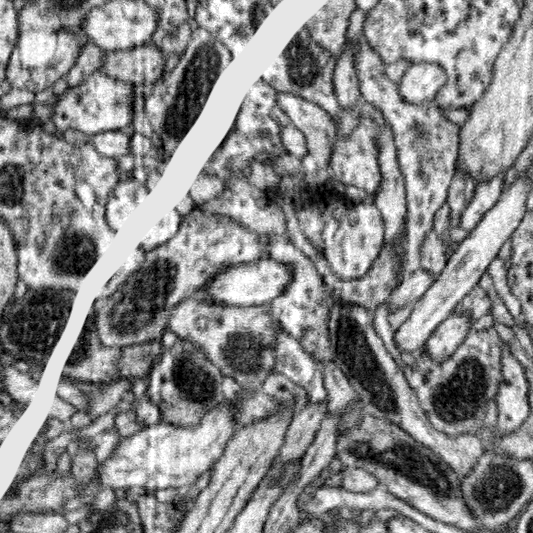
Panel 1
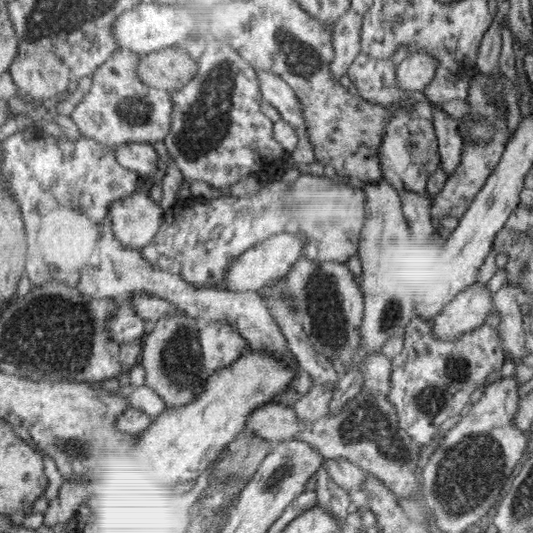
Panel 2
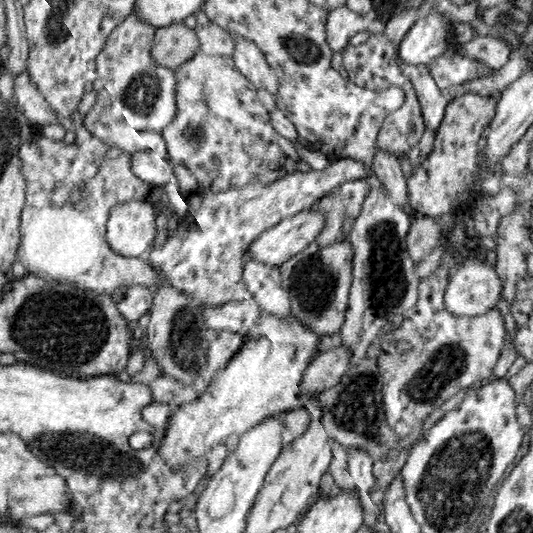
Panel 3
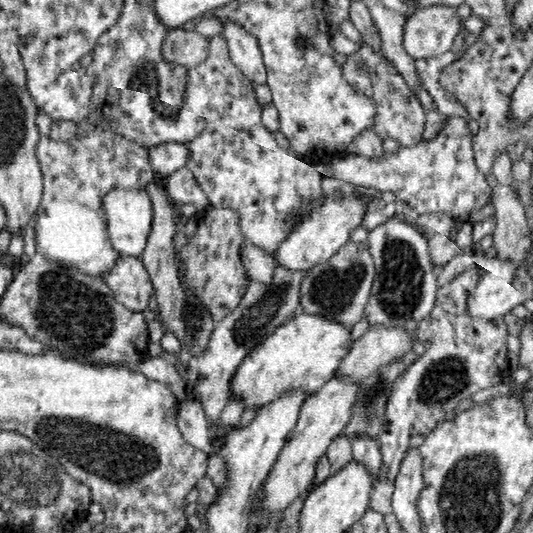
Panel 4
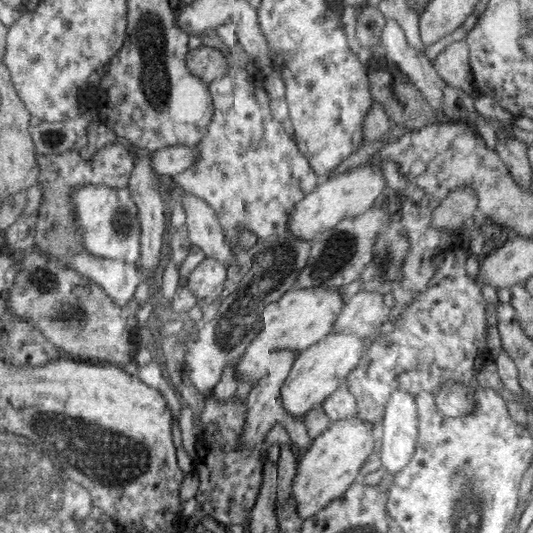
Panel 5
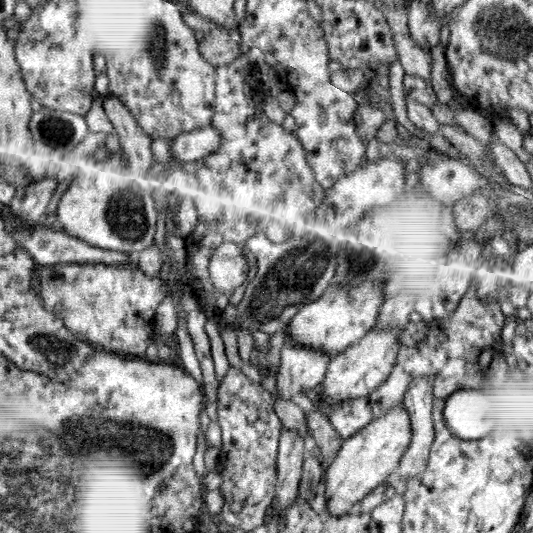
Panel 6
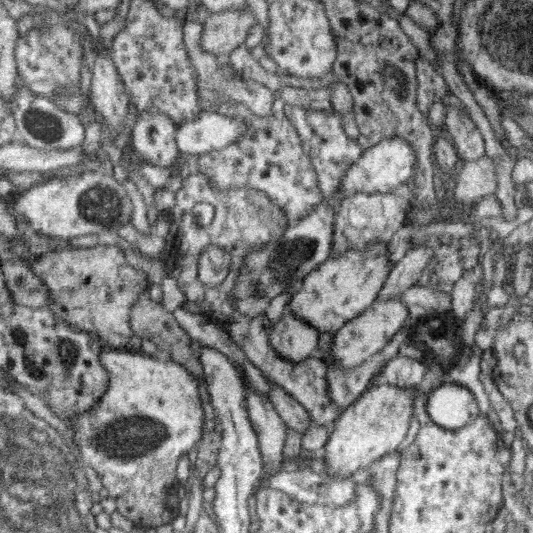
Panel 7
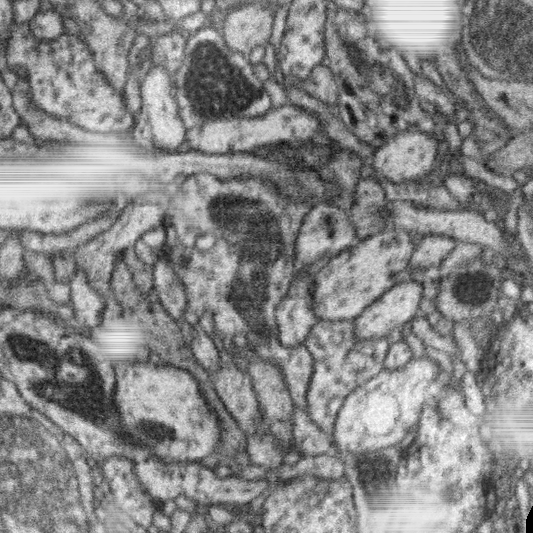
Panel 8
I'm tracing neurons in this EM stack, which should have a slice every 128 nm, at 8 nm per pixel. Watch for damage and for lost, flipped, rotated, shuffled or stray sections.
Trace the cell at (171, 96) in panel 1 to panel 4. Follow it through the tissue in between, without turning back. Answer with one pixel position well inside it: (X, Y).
(243, 161)

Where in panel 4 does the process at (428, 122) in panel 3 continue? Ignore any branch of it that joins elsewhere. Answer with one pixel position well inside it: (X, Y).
(391, 24)

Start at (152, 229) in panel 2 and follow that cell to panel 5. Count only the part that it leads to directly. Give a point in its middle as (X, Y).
(109, 223)

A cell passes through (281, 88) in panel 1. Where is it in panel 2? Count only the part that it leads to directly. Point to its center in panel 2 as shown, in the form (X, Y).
(346, 129)

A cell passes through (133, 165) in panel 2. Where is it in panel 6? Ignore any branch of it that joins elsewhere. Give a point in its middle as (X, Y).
(192, 147)

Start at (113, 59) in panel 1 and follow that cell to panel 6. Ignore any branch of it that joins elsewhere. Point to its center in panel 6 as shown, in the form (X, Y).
(222, 46)

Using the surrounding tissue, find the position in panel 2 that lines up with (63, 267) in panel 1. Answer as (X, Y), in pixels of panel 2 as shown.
(70, 278)

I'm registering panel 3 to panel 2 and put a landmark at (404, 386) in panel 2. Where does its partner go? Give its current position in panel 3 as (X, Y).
(400, 379)

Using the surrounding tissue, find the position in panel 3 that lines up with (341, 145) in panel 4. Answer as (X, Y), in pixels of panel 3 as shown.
(349, 142)

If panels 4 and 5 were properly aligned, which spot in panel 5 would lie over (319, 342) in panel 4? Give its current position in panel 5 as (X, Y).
(301, 322)

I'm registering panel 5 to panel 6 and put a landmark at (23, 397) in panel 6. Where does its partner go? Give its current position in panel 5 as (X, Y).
(11, 399)

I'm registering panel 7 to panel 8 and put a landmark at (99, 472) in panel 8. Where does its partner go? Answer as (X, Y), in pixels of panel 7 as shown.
(98, 477)

